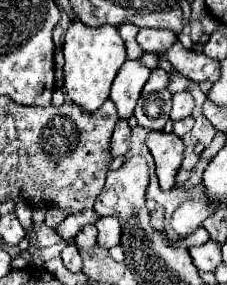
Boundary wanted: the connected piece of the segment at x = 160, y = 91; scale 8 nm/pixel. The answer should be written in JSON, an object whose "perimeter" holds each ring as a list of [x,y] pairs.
{"perimeter":[[[162,68],[152,70],[140,98],[136,104],[136,120],[138,126],[148,130],[162,130],[170,120],[170,104],[172,94],[168,90],[168,74]]]}

